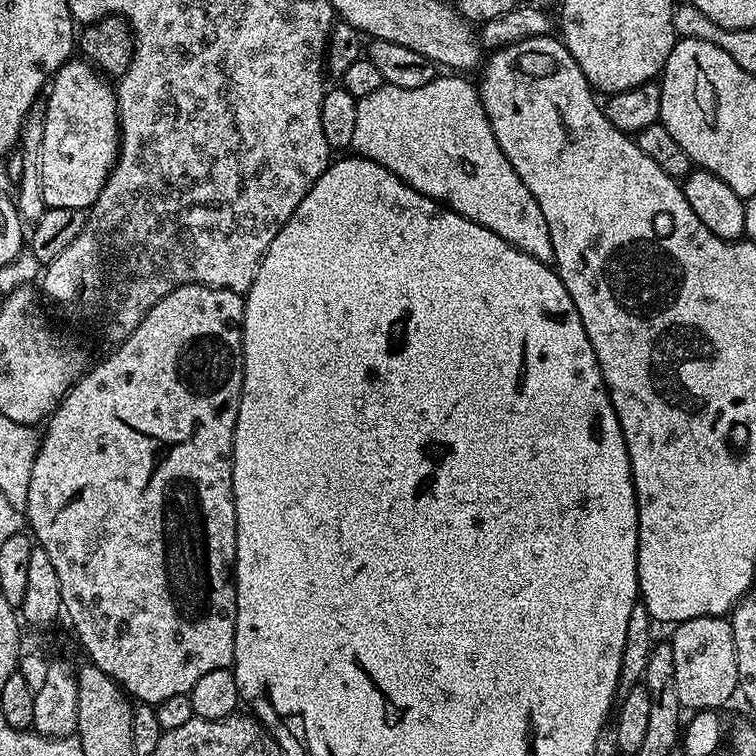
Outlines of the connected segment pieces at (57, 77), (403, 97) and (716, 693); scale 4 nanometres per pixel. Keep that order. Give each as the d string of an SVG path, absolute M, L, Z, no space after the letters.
M73 58L53 75L48 105L43 105L42 198L47 207L92 207L120 152L120 111L116 105L116 88L97 72L87 60Z
M444 74L444 77L441 75L418 89L399 89L385 83L383 88L374 90L374 94L366 94L366 98L357 100L356 105L358 119L354 125L352 148L359 155L386 166L386 170L402 178L402 182L418 190L418 194L429 196L452 212L462 214L470 222L478 222L478 226L486 226L486 230L494 230L494 234L498 234L498 238L506 238L510 246L539 260L552 260L546 218L542 218L542 210L538 210L534 194L526 190L522 178L514 174L514 166L510 166L506 154L502 154L502 146L498 146L498 138L494 138L490 118L473 81L471 84L468 78Z
M722 616L690 618L671 629L670 643L674 650L674 683L678 689L681 709L720 710L733 695L737 695L738 662L734 650L734 630L731 619Z

